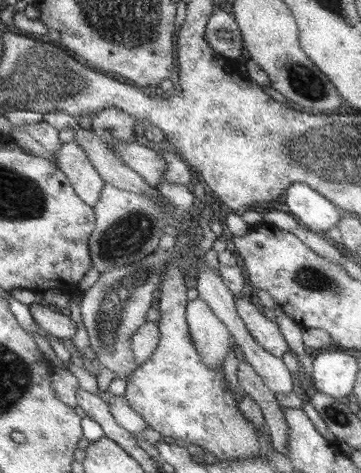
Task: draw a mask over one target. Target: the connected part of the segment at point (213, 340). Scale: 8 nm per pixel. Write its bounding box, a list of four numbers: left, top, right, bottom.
[186,298,238,368]

